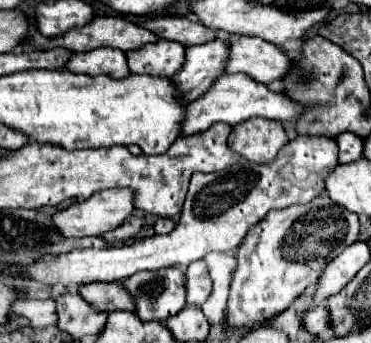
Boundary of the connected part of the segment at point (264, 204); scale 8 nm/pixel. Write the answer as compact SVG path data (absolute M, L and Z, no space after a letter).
M298 135L296 139L292 139L284 145L282 153L272 163L258 165L258 163L252 163L252 161L240 159L230 169L224 169L224 171L218 171L218 173L194 173L192 181L190 181L188 195L186 195L186 203L184 203L184 209L182 209L182 215L180 215L180 221L178 221L178 225L172 233L152 235L152 237L146 237L142 241L134 241L134 243L124 245L124 247L84 249L84 251L72 251L72 253L58 255L58 257L40 257L32 265L24 267L22 273L30 275L30 277L34 277L34 279L38 279L40 283L46 283L46 285L56 285L58 281L62 281L64 285L68 285L68 283L84 285L84 283L92 283L92 281L110 283L110 281L126 279L126 277L130 277L138 271L144 271L144 269L172 267L176 263L190 265L190 263L202 259L210 251L232 251L242 243L246 233L254 225L258 225L258 221L262 221L262 217L268 215L268 211L284 209L284 207L296 205L296 203L310 203L314 197L324 193L326 191L326 177L336 167L338 167L338 145L336 145L334 139Z

